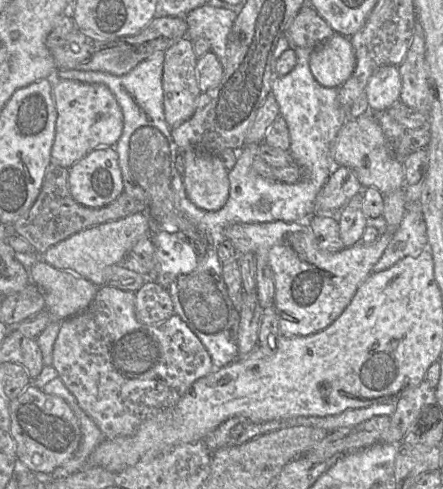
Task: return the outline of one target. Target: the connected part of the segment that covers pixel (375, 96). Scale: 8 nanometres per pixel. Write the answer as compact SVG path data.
M380 67L369 79L365 95L372 111L383 111L400 100L401 78L398 67Z

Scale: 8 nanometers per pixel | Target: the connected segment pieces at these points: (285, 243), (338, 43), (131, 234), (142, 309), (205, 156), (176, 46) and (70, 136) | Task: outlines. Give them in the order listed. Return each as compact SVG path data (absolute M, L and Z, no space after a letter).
M405 188L383 194L386 230L372 245L357 244L340 252L323 252L316 244L309 219L234 224L224 231L237 253L256 254L267 250L274 274L274 308L279 317L281 336L309 336L329 327L350 304L358 288L373 272L408 209Z
M335 33L317 46L309 66L316 81L326 88L338 88L347 81L356 66L356 57L349 38Z
M136 213L77 232L48 248L42 258L55 268L71 270L101 287L107 284L104 270L111 265L122 264L136 242L143 237L149 237L148 218L143 213Z
M147 279L134 294L135 316L142 324L155 325L175 313L168 291L151 279Z
M185 148L184 186L187 197L198 208L218 211L229 198L228 170L218 154Z
M183 37L164 51L163 63L163 103L164 115L170 128L185 122L195 113L201 90L196 77L197 57L192 41Z
M69 79L53 81L57 119L51 161L70 168L95 149L115 147L123 131L123 113L114 94L103 84Z

